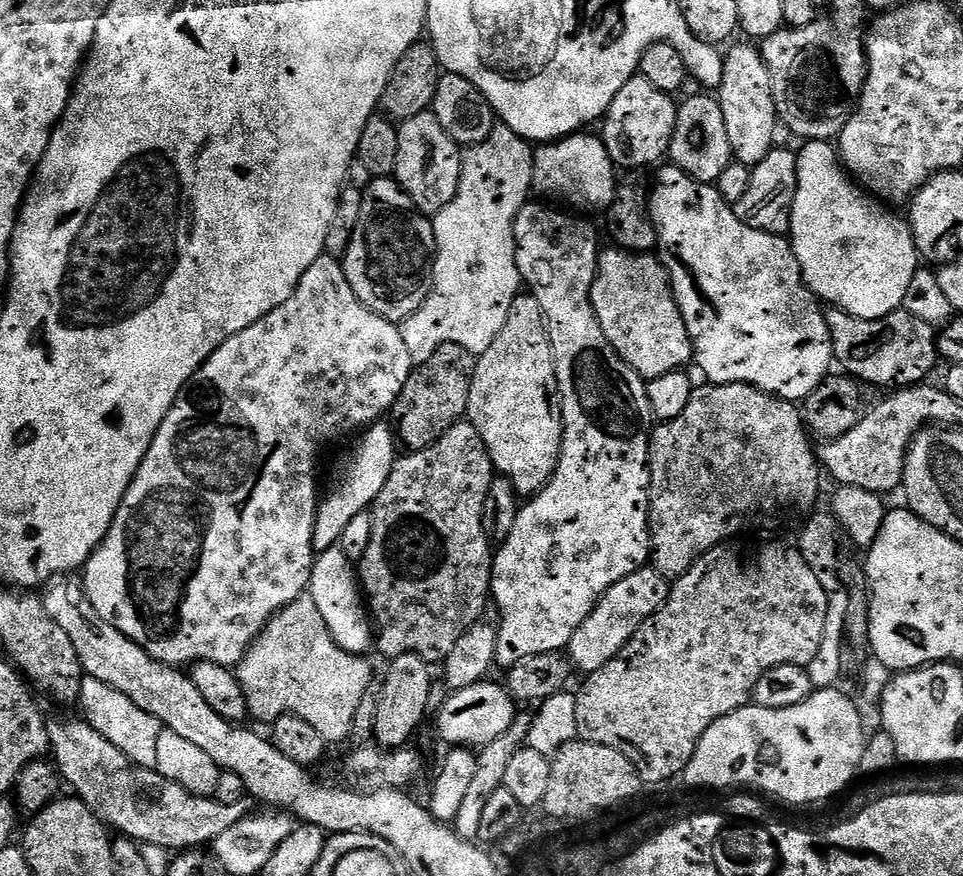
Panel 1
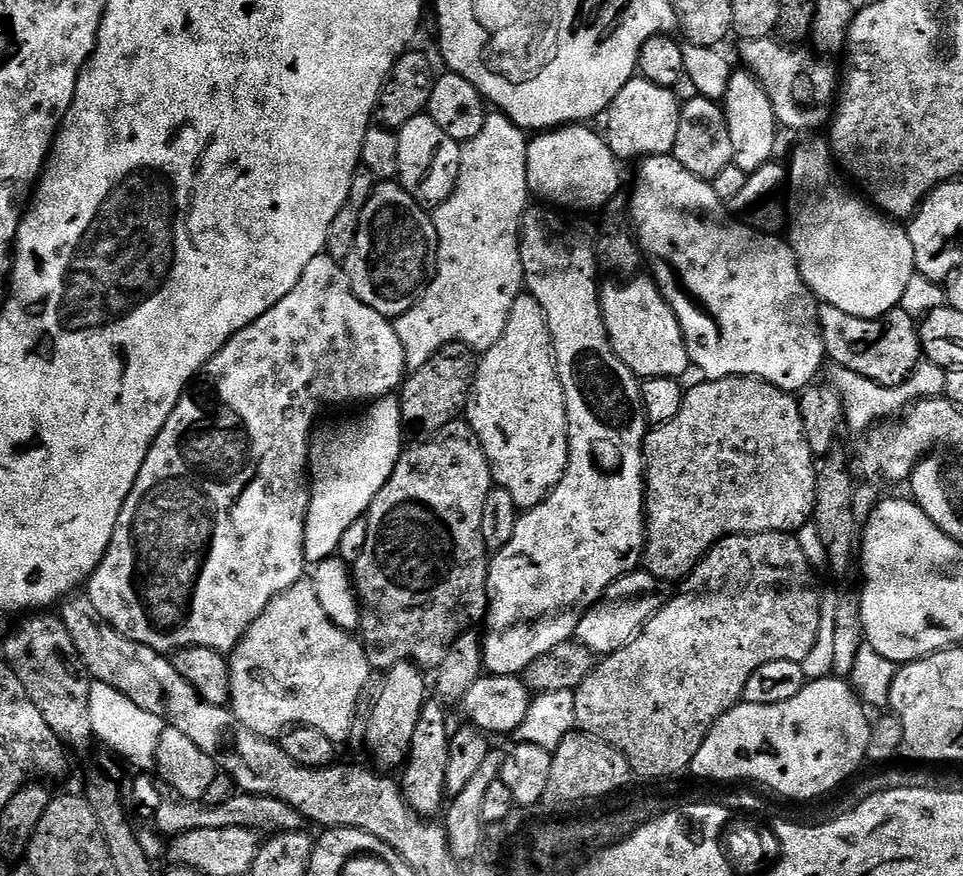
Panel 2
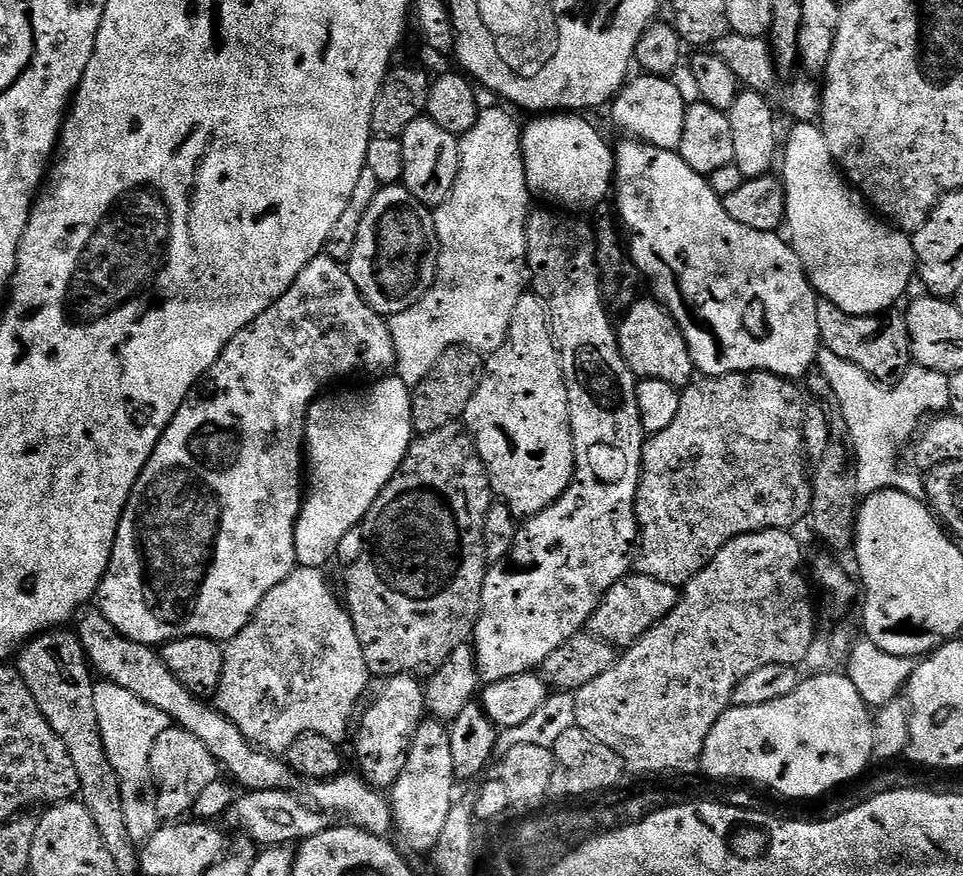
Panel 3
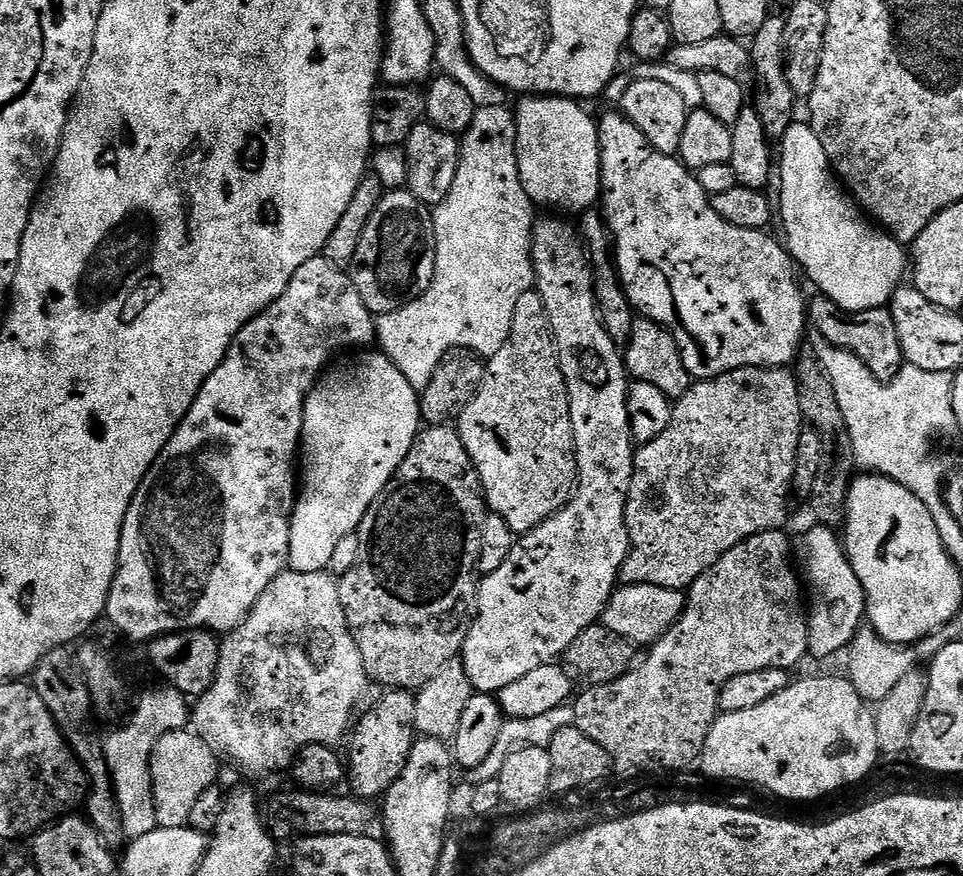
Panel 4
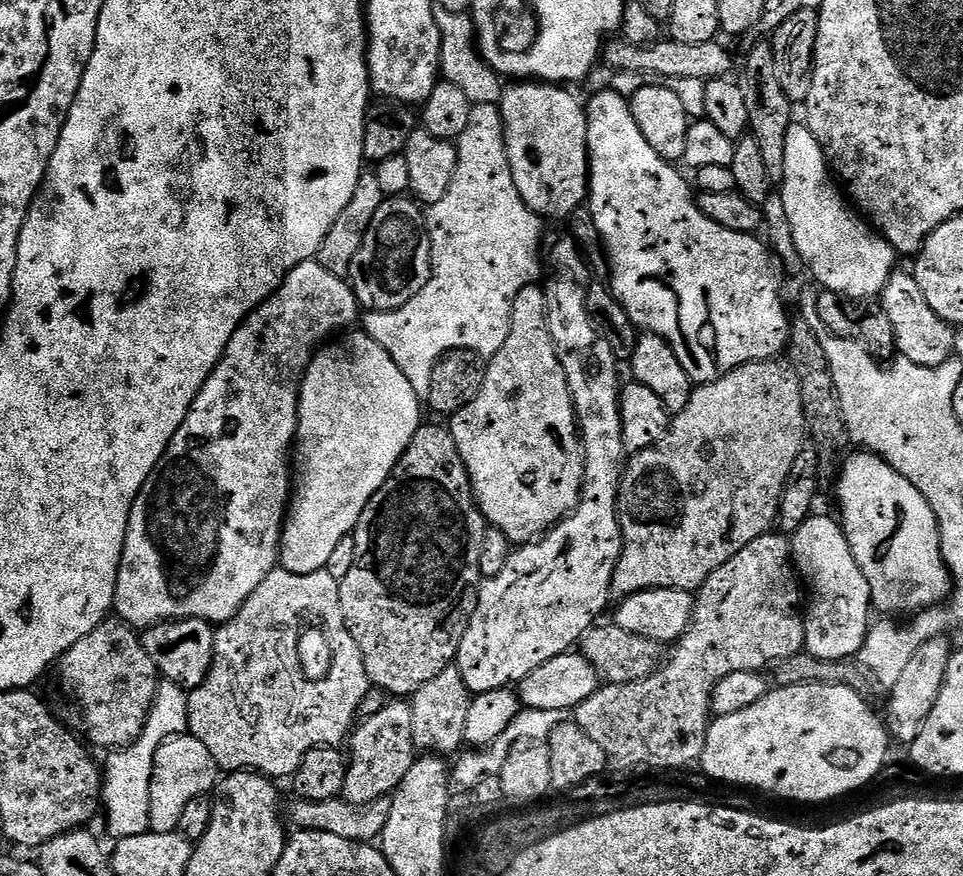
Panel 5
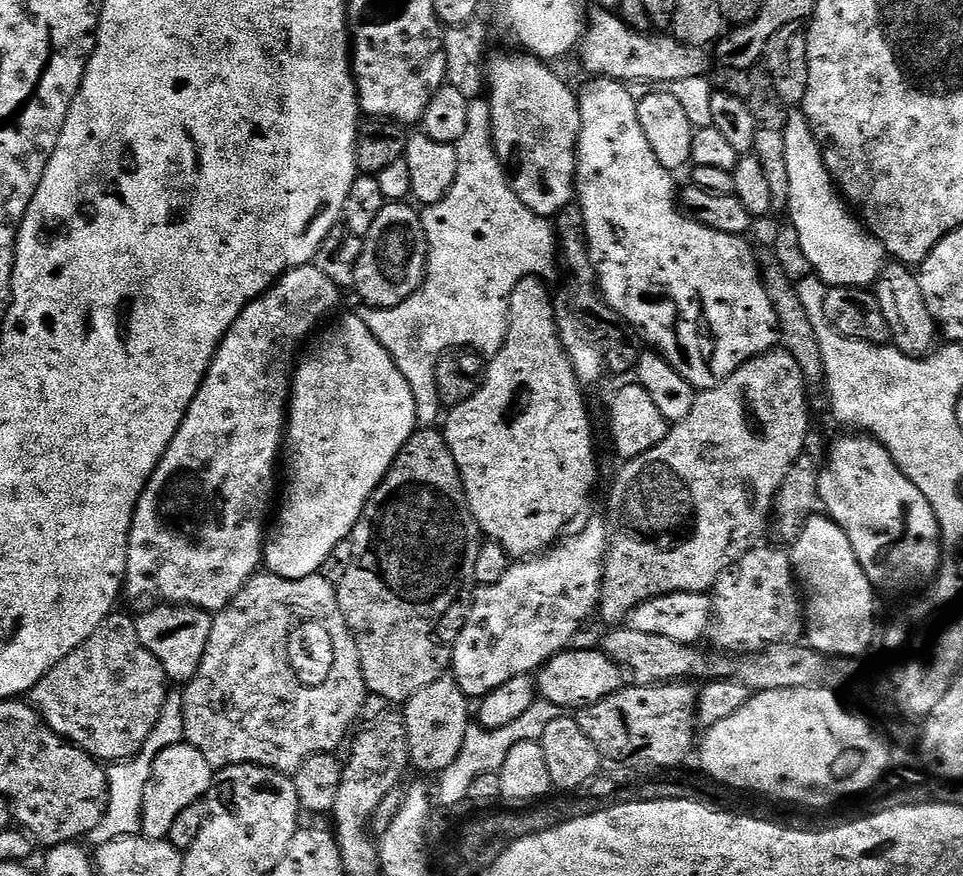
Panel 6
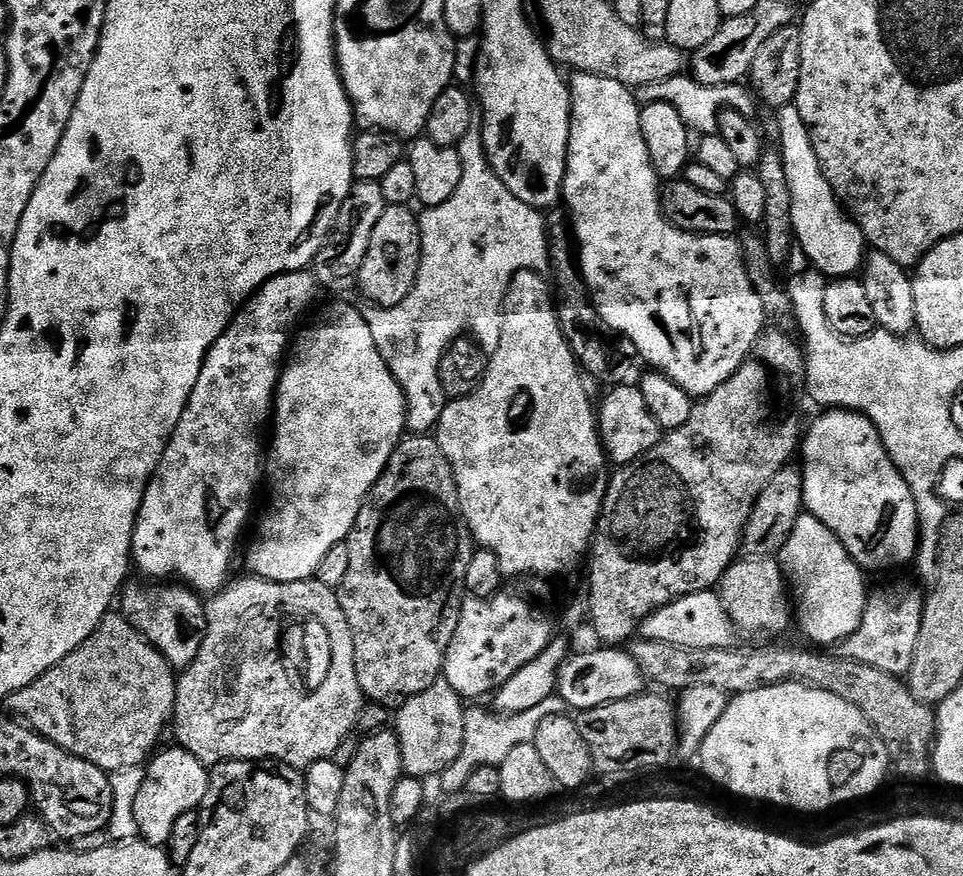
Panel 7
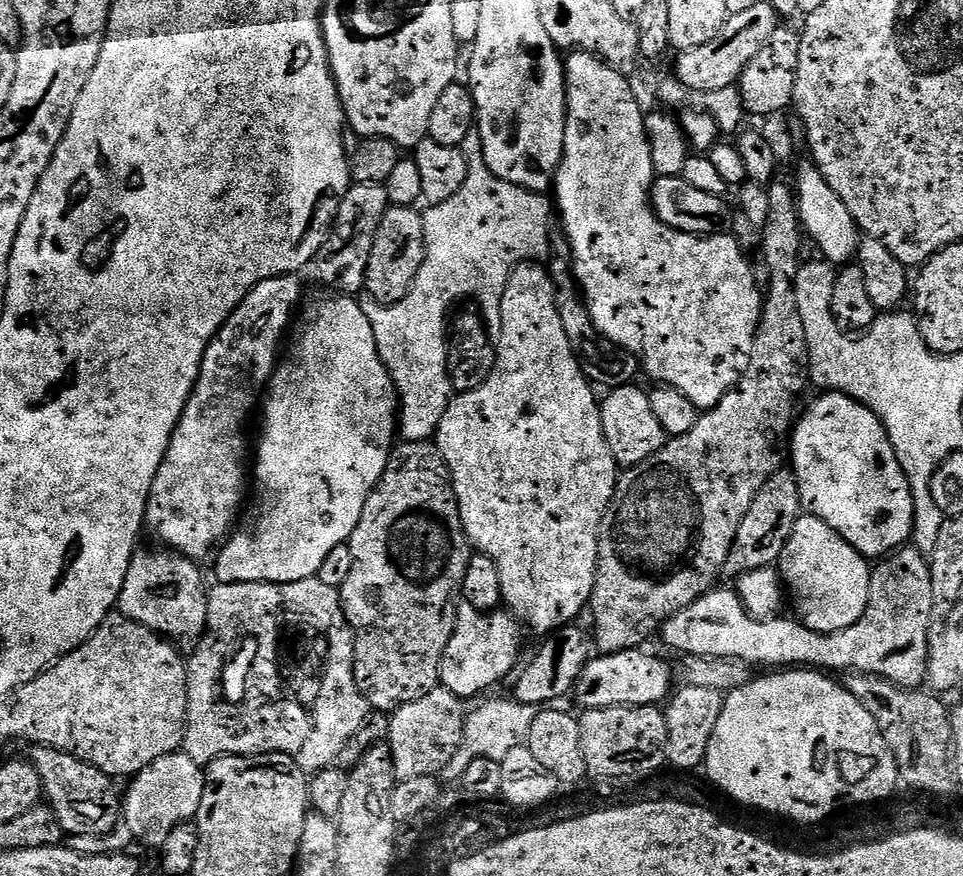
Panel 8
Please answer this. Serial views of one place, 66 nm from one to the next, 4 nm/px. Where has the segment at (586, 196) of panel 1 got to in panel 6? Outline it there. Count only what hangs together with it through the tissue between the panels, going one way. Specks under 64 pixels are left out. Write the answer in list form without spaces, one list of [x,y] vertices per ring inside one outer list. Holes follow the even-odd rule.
[[[523,51],[500,52],[486,64],[486,99],[490,106],[492,119],[492,144],[498,158],[508,174],[514,194],[534,214],[545,218],[555,218],[559,212],[573,203],[576,195],[576,147],[580,137],[580,101],[575,91],[568,89],[568,84],[556,72],[551,72],[549,65],[535,56]]]

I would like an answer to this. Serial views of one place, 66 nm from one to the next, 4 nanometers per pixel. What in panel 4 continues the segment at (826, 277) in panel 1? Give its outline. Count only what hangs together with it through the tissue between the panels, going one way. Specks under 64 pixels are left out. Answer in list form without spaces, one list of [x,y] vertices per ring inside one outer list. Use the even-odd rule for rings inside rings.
[[[792,123],[784,137],[778,141],[779,147],[784,147],[778,152],[778,220],[784,223],[783,239],[786,247],[791,252],[793,261],[802,269],[803,275],[805,272],[820,287],[817,289],[838,302],[838,306],[851,312],[883,308],[891,301],[897,288],[901,287],[903,280],[900,279],[904,272],[906,276],[905,245],[899,244],[893,236],[870,222],[833,172],[832,164],[826,158],[826,150],[822,150],[822,142],[818,142],[818,134],[814,134],[811,123],[803,123]]]

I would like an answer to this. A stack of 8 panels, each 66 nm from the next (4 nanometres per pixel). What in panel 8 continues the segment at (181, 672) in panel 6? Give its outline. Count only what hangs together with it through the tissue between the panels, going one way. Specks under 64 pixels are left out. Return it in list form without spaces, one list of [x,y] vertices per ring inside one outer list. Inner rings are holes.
[[[155,546],[145,550],[137,550],[132,556],[130,570],[126,570],[126,582],[120,591],[118,601],[119,615],[130,618],[150,631],[157,632],[159,636],[172,641],[181,649],[187,650],[203,641],[204,634],[210,621],[208,619],[208,592],[206,584],[204,588],[204,576],[200,573],[201,565],[191,560],[189,556],[183,556],[181,552],[173,552],[172,549],[163,546]]]

